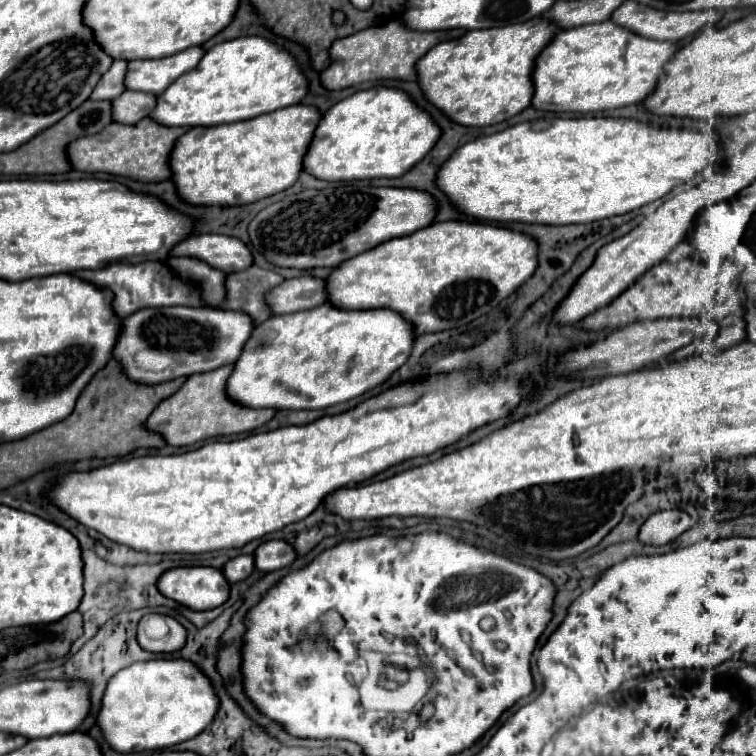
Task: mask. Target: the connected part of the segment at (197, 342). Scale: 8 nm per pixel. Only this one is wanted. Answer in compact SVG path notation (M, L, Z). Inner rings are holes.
M147 307L147 309L139 309L133 315L125 317L123 331L121 331L121 337L117 341L117 347L115 347L113 355L121 361L129 379L133 379L137 383L163 383L163 381L171 381L171 379L177 379L177 377L183 377L183 375L213 371L217 367L235 363L239 359L243 347L245 347L245 341L253 335L253 329L255 329L255 323L245 313L229 313L229 311L211 309L211 307ZM141 349L157 349L157 351L173 357L175 365L169 365L163 371L141 369L135 363L135 355Z

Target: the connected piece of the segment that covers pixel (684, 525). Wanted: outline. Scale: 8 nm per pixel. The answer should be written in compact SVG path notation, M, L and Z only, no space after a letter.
M683 511L653 513L639 529L639 541L645 545L665 545L691 527L691 517Z

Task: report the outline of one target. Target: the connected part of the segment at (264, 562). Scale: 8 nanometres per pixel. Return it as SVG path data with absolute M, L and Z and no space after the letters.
M265 541L255 551L255 567L263 573L289 567L297 559L297 551L285 541Z

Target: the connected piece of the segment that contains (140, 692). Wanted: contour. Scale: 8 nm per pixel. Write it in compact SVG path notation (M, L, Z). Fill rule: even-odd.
M179 657L179 659L153 659L129 665L129 669L121 669L121 673L117 673L105 689L97 723L115 751L131 753L147 749L165 749L181 741L193 739L197 733L201 733L201 729L205 729L205 725L209 725L209 721L213 721L215 715L217 715L217 693L213 693L211 679L207 679L205 673L197 669L197 665Z

